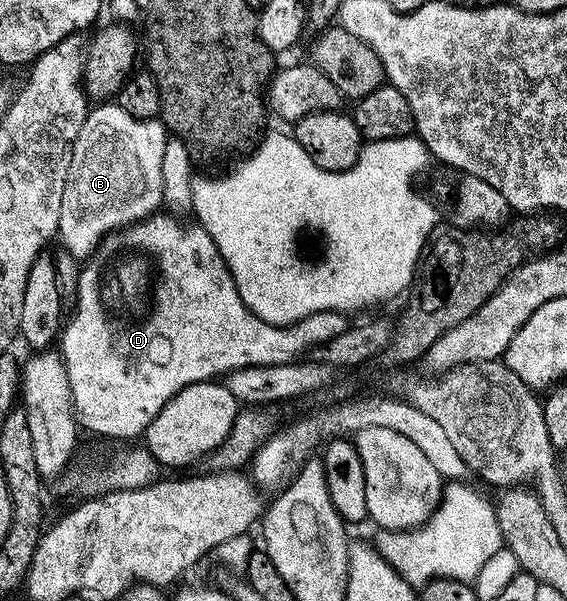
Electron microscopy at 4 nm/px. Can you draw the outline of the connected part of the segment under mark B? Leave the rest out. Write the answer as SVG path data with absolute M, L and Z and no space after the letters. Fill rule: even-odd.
M97 103L90 108L71 151L71 167L67 171L67 187L63 187L63 207L57 224L59 241L69 248L71 256L80 259L92 257L107 234L144 221L162 208L165 199L163 147L166 140L167 130L160 119L136 117L116 103Z

